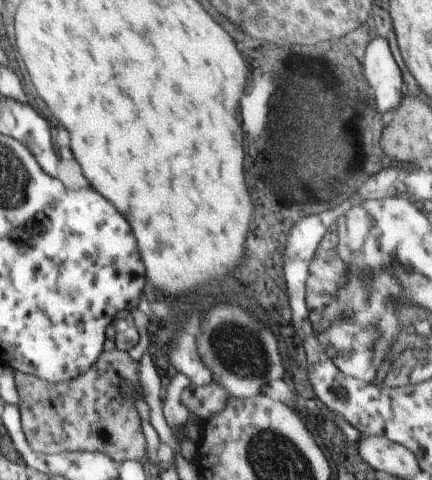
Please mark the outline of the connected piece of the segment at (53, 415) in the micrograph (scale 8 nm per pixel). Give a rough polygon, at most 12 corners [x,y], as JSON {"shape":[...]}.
{"shape":[[103,353],[71,382],[16,370],[37,453],[140,460],[144,400],[130,353]]}

